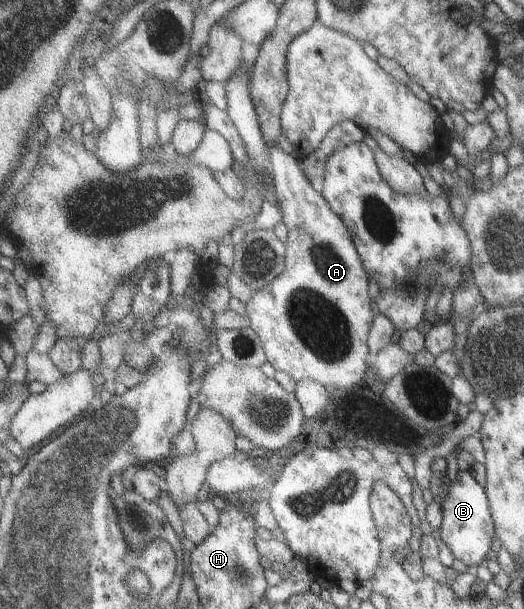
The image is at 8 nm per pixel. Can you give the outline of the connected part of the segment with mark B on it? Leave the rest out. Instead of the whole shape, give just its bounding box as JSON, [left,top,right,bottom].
[439,470,493,570]

